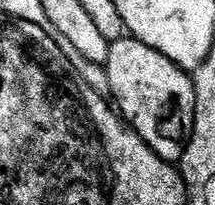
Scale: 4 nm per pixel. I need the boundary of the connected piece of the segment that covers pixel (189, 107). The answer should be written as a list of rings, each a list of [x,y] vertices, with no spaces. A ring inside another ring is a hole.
[[[126,35],[121,41],[112,42],[109,46],[109,62],[104,65],[111,79],[112,100],[117,101],[121,113],[126,117],[128,128],[141,136],[142,142],[149,150],[170,163],[180,162],[189,148],[189,140],[193,134],[195,123],[195,87],[193,77],[181,66],[176,65],[167,55],[147,47],[147,43]]]

